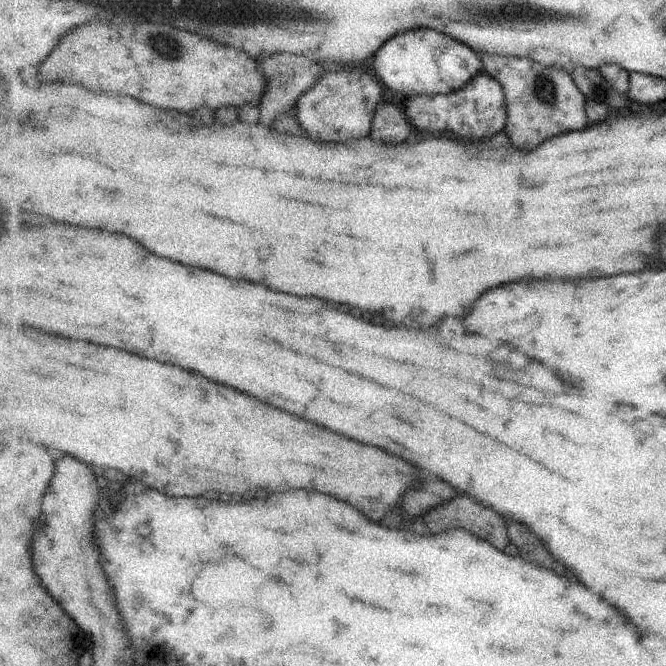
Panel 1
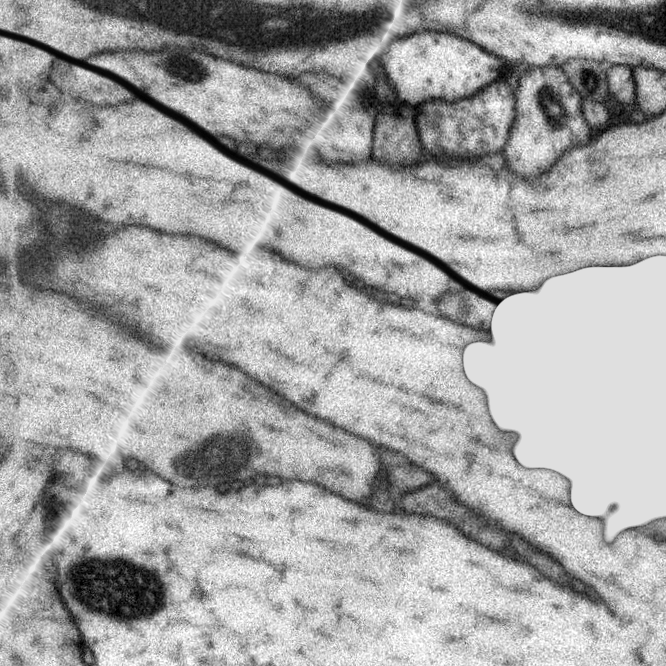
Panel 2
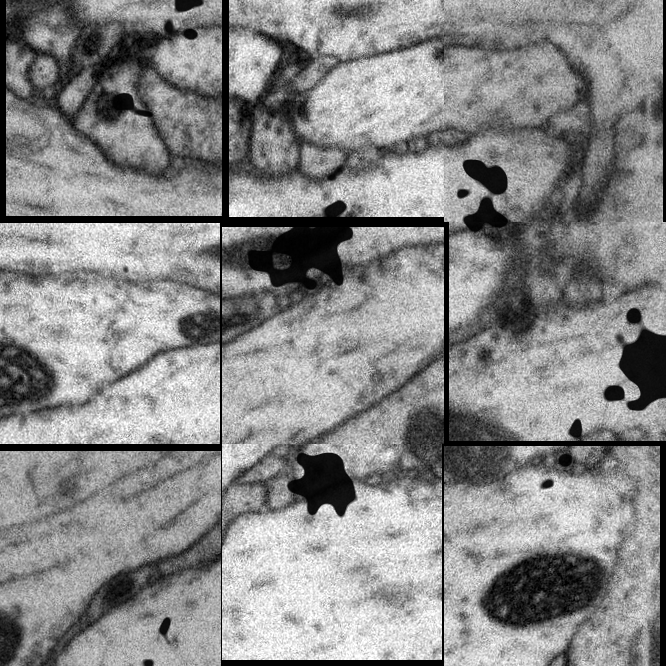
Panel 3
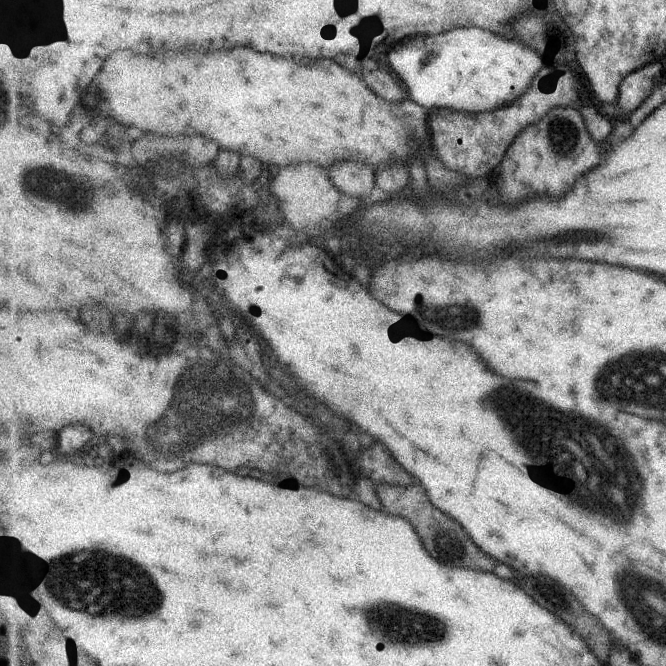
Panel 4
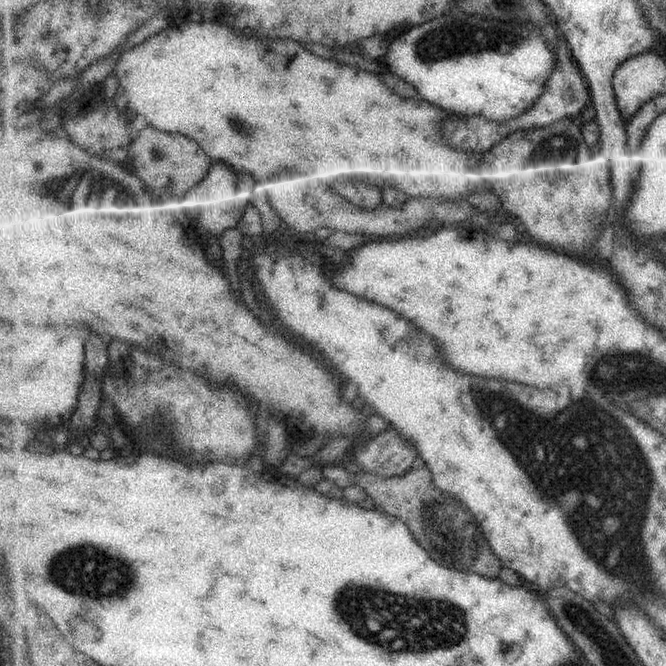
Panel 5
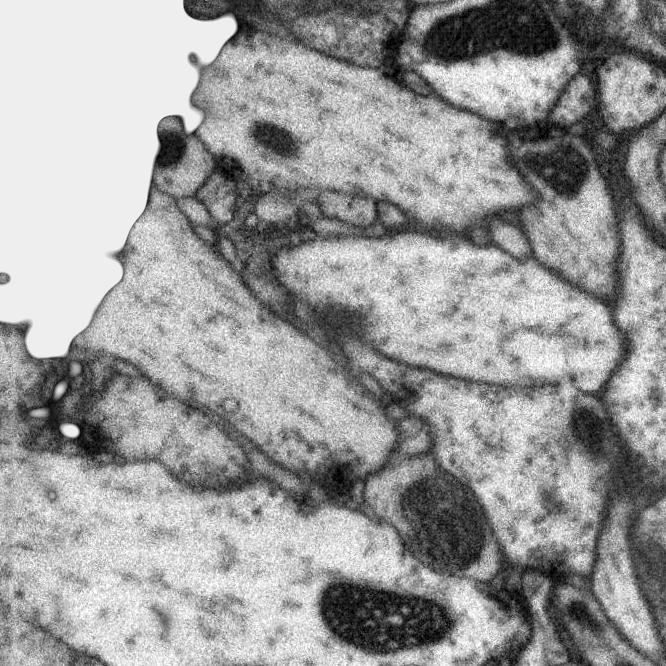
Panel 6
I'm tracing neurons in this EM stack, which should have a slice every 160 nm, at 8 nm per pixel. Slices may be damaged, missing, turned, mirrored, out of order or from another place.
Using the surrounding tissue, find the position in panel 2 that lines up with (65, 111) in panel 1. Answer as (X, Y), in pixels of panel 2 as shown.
(65, 106)

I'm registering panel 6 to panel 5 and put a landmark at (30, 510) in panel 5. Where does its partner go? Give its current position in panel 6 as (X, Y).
(25, 510)

